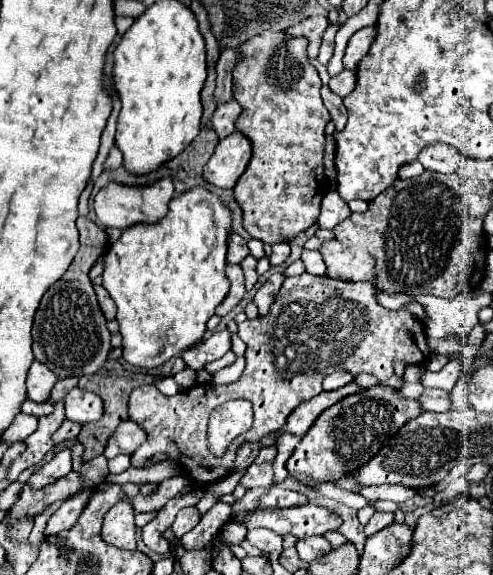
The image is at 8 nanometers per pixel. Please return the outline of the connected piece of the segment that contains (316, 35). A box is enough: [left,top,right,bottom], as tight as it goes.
[288,16,328,59]

